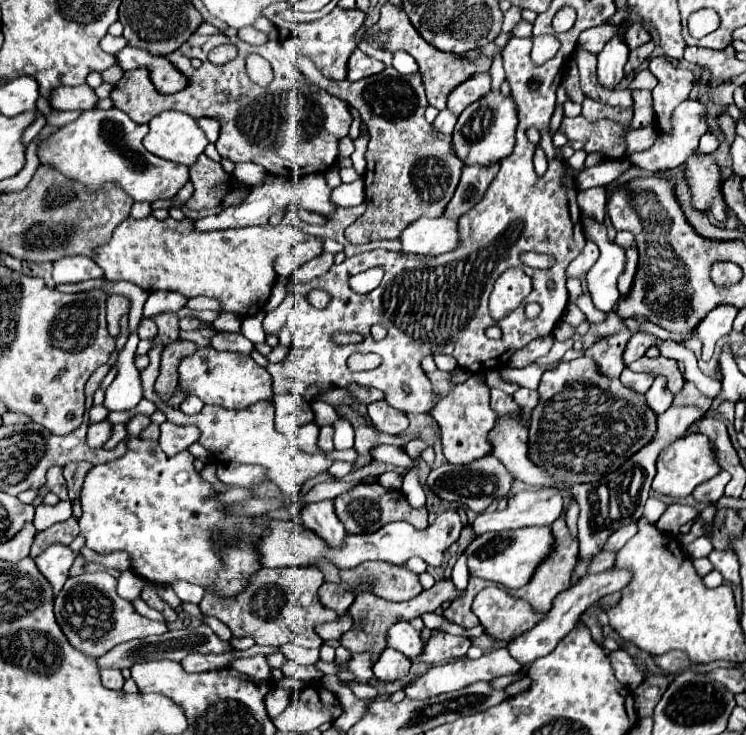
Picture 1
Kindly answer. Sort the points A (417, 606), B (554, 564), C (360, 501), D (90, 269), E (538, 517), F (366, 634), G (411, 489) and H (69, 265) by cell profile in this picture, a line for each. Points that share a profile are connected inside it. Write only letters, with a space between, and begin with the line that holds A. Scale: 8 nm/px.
A F
B
C
D H
E
G

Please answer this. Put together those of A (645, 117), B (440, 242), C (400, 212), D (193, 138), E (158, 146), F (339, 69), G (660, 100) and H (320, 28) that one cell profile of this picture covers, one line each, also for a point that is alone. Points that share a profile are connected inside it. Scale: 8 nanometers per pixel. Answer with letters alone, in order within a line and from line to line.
A
B
C
D E
F H
G

